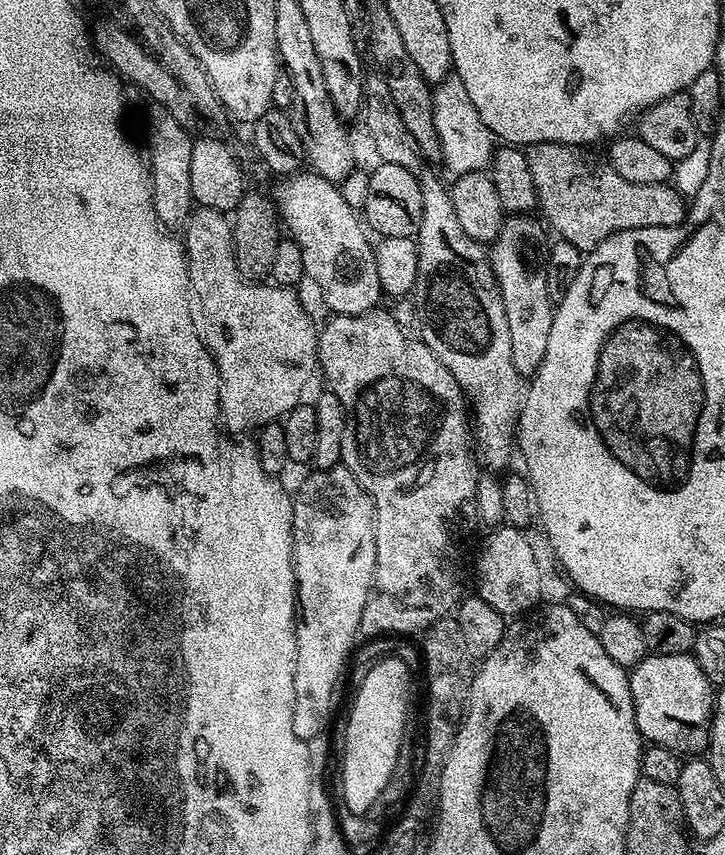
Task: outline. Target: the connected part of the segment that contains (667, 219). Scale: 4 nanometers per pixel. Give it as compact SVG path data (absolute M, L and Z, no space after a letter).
M554 141L538 142L526 148L539 211L544 211L559 239L587 254L615 232L669 228L684 222L686 200L671 183L628 182L603 159L595 160L588 151L587 147L578 144Z

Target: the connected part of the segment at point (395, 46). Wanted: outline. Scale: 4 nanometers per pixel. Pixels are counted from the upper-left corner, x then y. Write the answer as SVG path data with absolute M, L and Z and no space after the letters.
M376 2L372 8L372 29L368 32L368 40L372 43L372 56L377 62L375 65L386 78L386 84L390 86L390 94L398 105L398 114L402 114L406 130L410 130L414 142L418 142L420 155L428 162L443 161L442 142L438 126L434 122L436 101L433 85L422 74L422 70L418 70L414 58L410 58L410 53L402 42L402 34L398 34L398 26L394 26L394 18L390 18L383 3Z

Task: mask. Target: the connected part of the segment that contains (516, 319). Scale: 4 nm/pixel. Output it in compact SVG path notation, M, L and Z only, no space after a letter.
M528 214L509 215L498 238L490 245L492 272L502 294L506 326L510 326L510 358L514 358L514 370L526 378L535 376L538 366L542 366L542 358L546 358L546 341L550 338L554 311L554 301L547 293L546 256L542 250L540 253L544 232L532 218Z

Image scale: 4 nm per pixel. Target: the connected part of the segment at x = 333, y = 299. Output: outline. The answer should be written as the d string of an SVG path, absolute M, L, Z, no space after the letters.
M315 172L304 173L297 173L283 181L286 183L274 198L285 229L289 229L289 235L301 249L305 277L312 278L322 290L324 302L331 313L344 316L367 315L381 303L383 296L381 282L378 280L375 247L369 242L357 211L355 214L345 196L338 190L340 188Z

